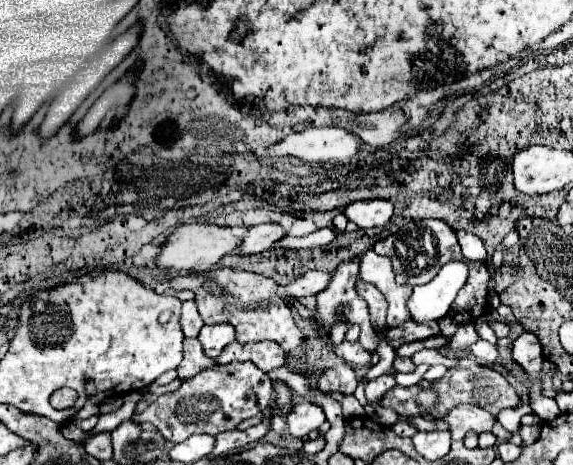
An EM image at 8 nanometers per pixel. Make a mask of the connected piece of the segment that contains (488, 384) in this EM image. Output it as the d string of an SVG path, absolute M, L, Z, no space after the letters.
M462 357L460 365L454 367L454 369L450 369L436 385L440 387L440 403L434 409L430 409L430 413L434 417L438 417L438 419L446 413L446 409L456 407L460 403L478 405L478 407L490 411L494 417L502 409L506 409L506 407L518 407L520 405L520 397L516 395L514 387L506 381L506 377L502 373L498 373L496 369L490 369L486 365L478 365L474 361L468 361L466 357Z

